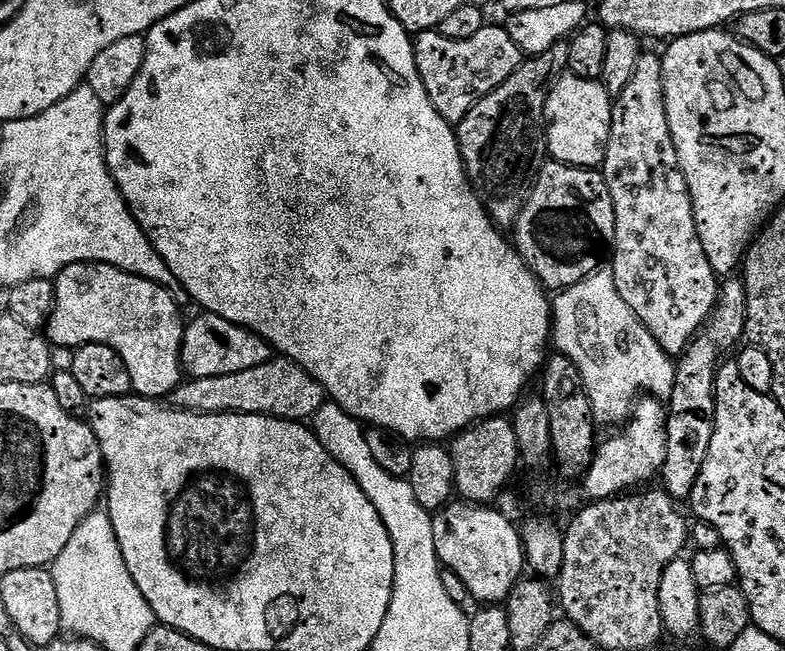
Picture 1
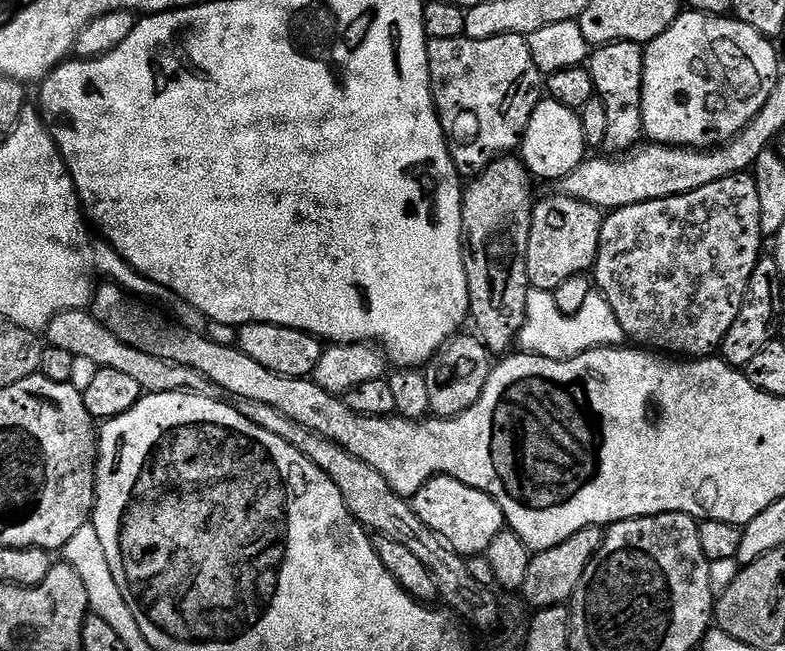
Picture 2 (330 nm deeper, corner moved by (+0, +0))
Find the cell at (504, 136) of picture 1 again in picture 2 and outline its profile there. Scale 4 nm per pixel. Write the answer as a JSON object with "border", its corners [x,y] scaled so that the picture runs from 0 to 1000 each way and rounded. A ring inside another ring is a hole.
{"border":[[[643,237],[631,246],[614,267],[600,272],[590,290],[589,347],[591,349],[591,413],[596,435],[596,472],[600,490],[606,490],[605,515],[611,518],[623,542],[642,544],[651,528],[659,527],[665,501],[670,495],[670,464],[675,438],[673,435],[673,373],[678,346],[679,272],[668,255],[666,244]]]}

